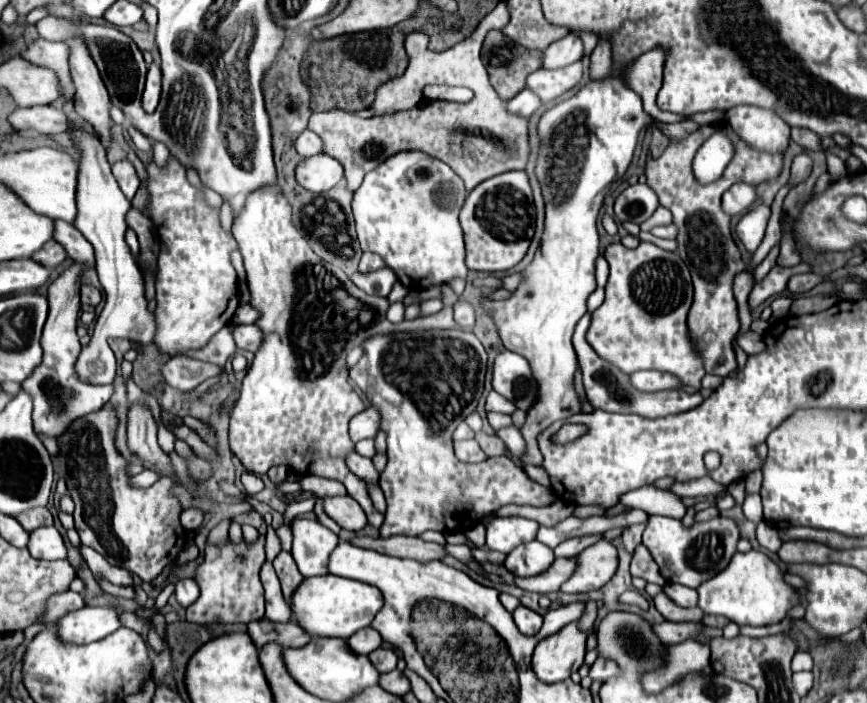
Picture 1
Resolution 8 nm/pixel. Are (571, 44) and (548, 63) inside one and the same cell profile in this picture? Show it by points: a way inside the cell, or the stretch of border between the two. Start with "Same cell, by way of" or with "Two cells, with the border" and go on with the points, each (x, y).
Same cell, by way of (561, 55)

